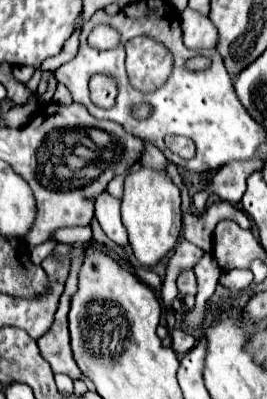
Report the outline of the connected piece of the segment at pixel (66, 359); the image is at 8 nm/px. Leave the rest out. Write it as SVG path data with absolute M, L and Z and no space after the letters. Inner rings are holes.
M83 255L74 257L71 261L70 275L66 281L66 289L60 297L60 305L56 311L56 319L52 323L52 327L38 339L38 347L42 357L50 363L54 373L64 373L70 379L82 379L82 371L78 369L74 357L72 357L72 349L70 349L70 335L68 335L68 307L70 307L70 297L76 293L76 273L79 273L82 264Z

